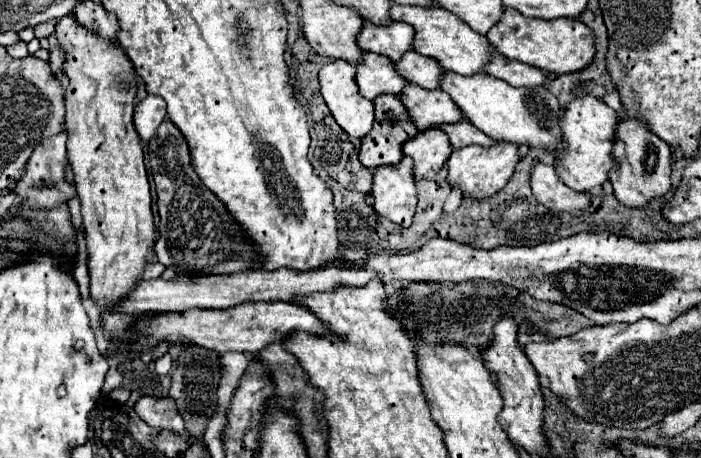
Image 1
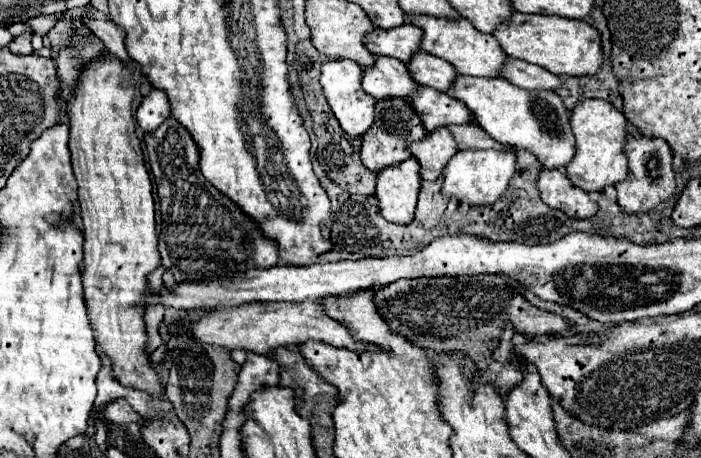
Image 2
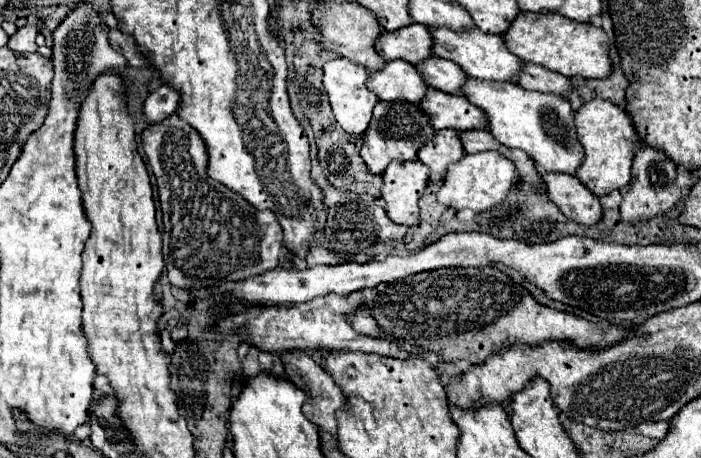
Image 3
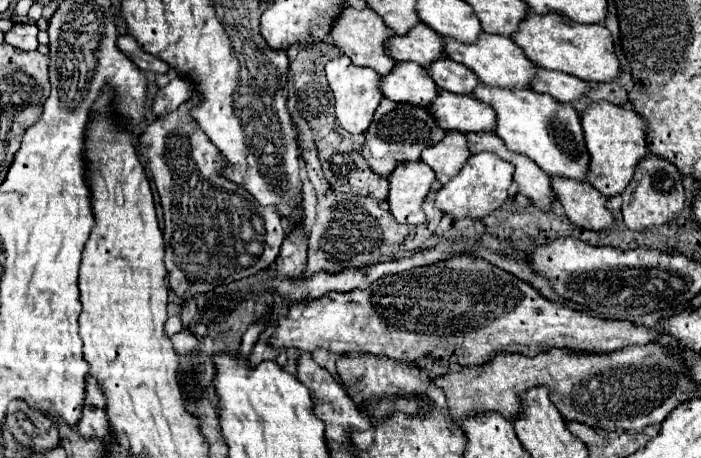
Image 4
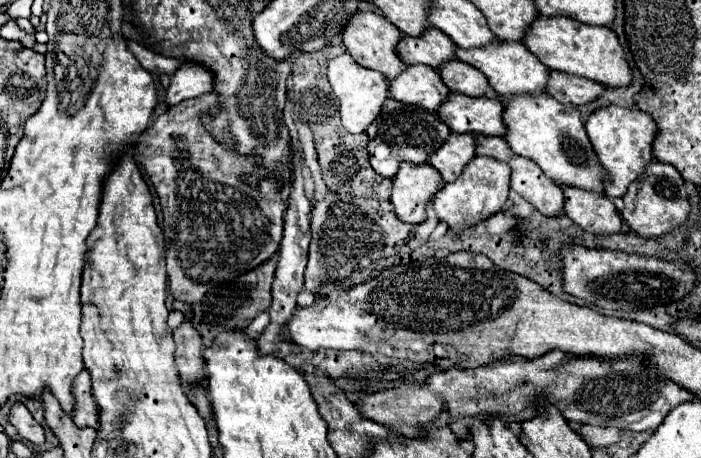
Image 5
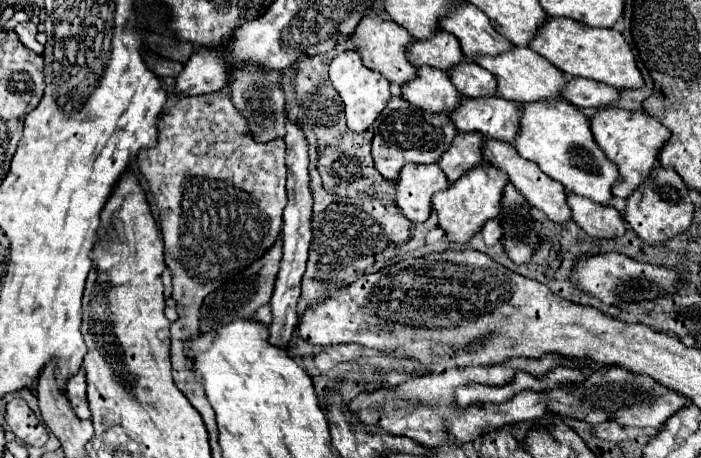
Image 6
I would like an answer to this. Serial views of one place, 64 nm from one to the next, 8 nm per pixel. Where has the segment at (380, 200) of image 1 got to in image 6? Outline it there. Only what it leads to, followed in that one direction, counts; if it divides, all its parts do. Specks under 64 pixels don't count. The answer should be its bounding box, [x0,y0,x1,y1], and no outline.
[396,164,450,222]

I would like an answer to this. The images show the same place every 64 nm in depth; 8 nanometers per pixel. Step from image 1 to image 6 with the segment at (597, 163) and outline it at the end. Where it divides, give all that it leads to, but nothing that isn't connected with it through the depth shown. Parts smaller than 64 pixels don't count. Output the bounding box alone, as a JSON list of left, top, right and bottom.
[590,106,672,198]

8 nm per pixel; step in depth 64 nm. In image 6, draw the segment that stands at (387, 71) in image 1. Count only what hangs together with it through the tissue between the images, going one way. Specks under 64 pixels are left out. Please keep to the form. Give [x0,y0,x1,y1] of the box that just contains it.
[400,66,462,114]

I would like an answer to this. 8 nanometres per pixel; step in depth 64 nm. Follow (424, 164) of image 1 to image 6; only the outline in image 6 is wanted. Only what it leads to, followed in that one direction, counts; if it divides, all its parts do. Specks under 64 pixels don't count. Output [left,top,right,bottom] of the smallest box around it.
[438,132,490,182]

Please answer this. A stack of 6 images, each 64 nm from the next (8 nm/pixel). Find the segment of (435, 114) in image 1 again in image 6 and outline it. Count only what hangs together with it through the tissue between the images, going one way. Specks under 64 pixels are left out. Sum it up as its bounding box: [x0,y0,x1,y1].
[450,98,522,144]

